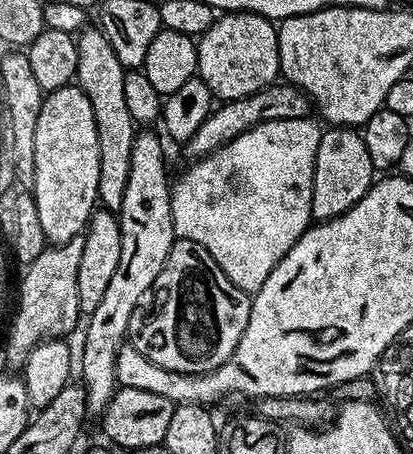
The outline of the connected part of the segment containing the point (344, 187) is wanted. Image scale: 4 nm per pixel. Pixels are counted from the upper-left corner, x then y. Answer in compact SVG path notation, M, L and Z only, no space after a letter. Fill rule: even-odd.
M328 126L320 133L312 179L312 218L319 222L341 216L361 200L374 183L374 169L363 135L355 128Z

